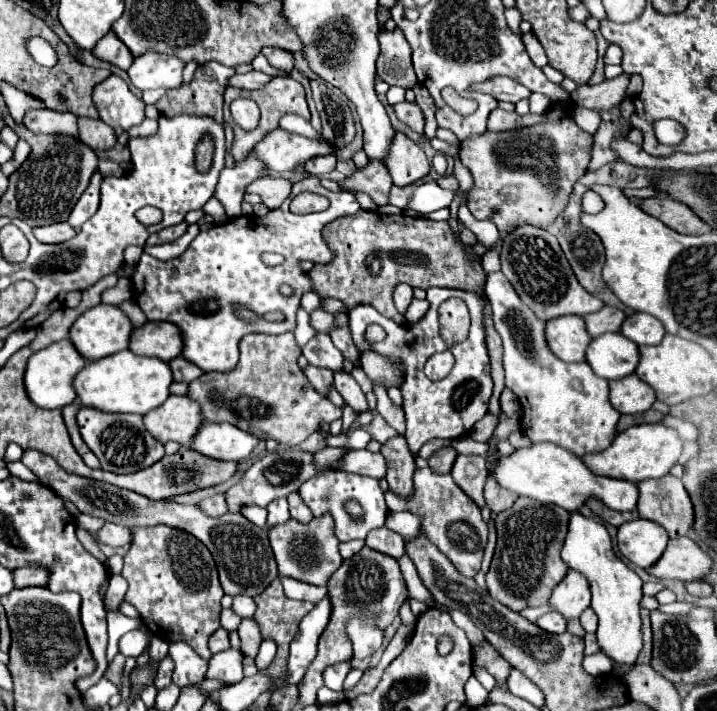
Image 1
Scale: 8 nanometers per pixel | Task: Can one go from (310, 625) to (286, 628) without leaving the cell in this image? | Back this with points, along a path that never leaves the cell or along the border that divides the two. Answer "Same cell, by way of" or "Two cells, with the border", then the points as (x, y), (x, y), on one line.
Two cells, with the border (283, 682), (288, 673), (291, 642), (297, 635), (301, 620), (310, 612), (310, 609), (314, 608), (314, 605)

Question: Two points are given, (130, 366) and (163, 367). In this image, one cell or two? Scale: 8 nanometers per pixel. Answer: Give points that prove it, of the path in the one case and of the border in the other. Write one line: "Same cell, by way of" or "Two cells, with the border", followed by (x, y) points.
Same cell, by way of (146, 369)

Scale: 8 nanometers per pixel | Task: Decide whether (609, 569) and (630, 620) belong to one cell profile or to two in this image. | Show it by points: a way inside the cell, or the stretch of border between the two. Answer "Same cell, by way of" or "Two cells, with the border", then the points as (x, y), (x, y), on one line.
Same cell, by way of (622, 602), (633, 618)

